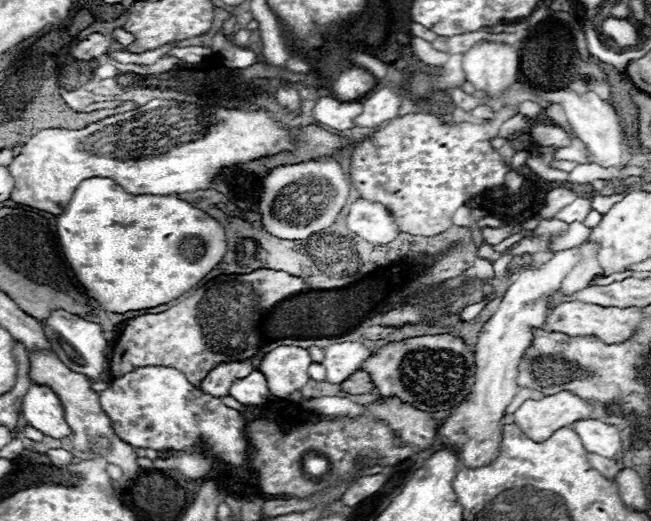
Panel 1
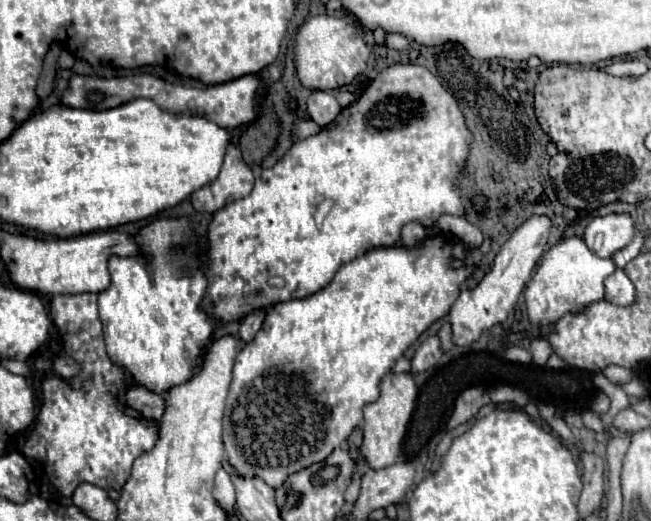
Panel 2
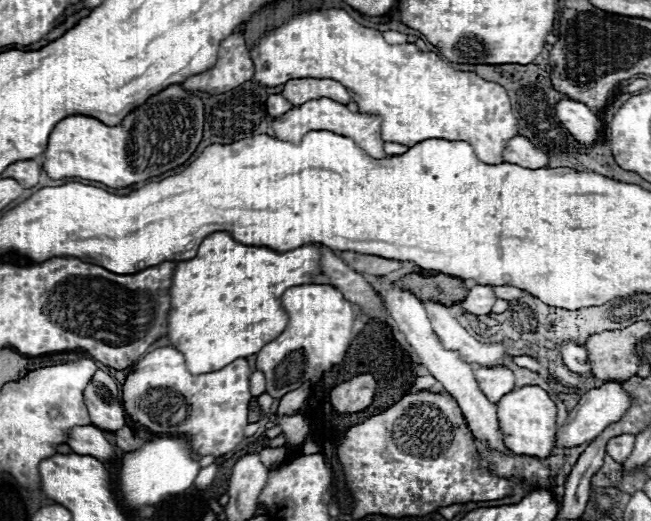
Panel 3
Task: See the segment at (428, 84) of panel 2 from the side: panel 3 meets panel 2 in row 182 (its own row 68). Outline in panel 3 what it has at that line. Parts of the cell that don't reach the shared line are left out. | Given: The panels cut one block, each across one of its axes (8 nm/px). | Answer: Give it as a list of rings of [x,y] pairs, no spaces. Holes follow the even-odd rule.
[[[340,8],[310,10],[292,16],[282,26],[266,32],[250,48],[250,58],[254,62],[254,76],[250,82],[256,82],[264,88],[276,88],[296,78],[332,78],[342,82],[352,100],[358,104],[360,112],[382,118],[384,142],[414,146],[428,138],[466,140],[472,144],[480,160],[486,160],[486,164],[498,164],[504,162],[502,152],[508,140],[518,134],[508,94],[500,84],[488,82],[474,72],[454,70],[436,52],[422,52],[416,48],[416,44],[390,46],[382,38],[382,32],[358,24],[346,10]]]

